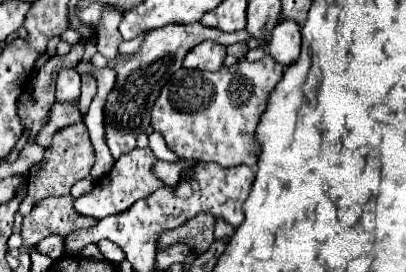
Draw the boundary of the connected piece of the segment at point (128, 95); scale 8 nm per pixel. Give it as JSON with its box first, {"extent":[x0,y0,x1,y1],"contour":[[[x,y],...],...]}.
{"extent":[107,23,249,159],"contour":[[[189,23],[189,25],[171,25],[171,27],[159,27],[153,29],[141,47],[141,51],[129,55],[123,59],[123,55],[117,57],[113,69],[117,71],[119,83],[115,85],[115,91],[111,91],[107,99],[107,145],[111,149],[111,155],[119,159],[121,155],[135,149],[135,141],[139,133],[145,133],[151,119],[151,107],[167,79],[183,67],[185,55],[203,41],[217,41],[221,45],[233,45],[233,43],[245,43],[249,39],[247,31],[235,31],[225,33],[213,27],[205,27],[203,23]]]}

